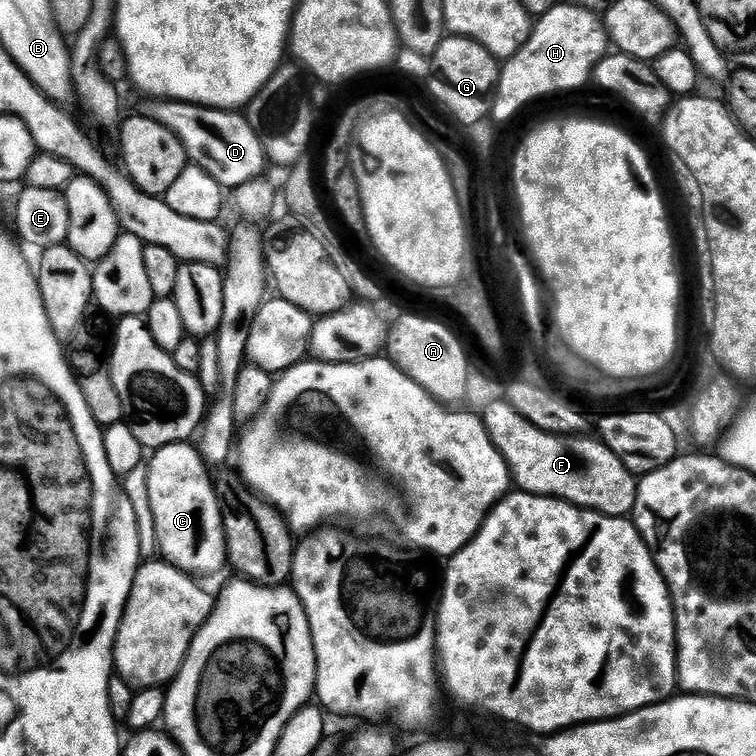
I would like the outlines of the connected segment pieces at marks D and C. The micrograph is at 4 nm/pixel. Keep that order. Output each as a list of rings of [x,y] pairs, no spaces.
[[[163,100],[149,104],[152,105],[146,108],[146,115],[171,130],[182,142],[182,146],[188,149],[189,161],[210,173],[221,188],[231,190],[242,186],[242,182],[258,180],[265,175],[264,143],[250,126],[247,115],[226,108],[187,104],[185,100]]]
[[[185,442],[157,448],[147,466],[159,555],[175,568],[198,578],[222,571],[228,564],[224,514],[217,489],[208,481],[210,470],[200,456],[199,447]]]

